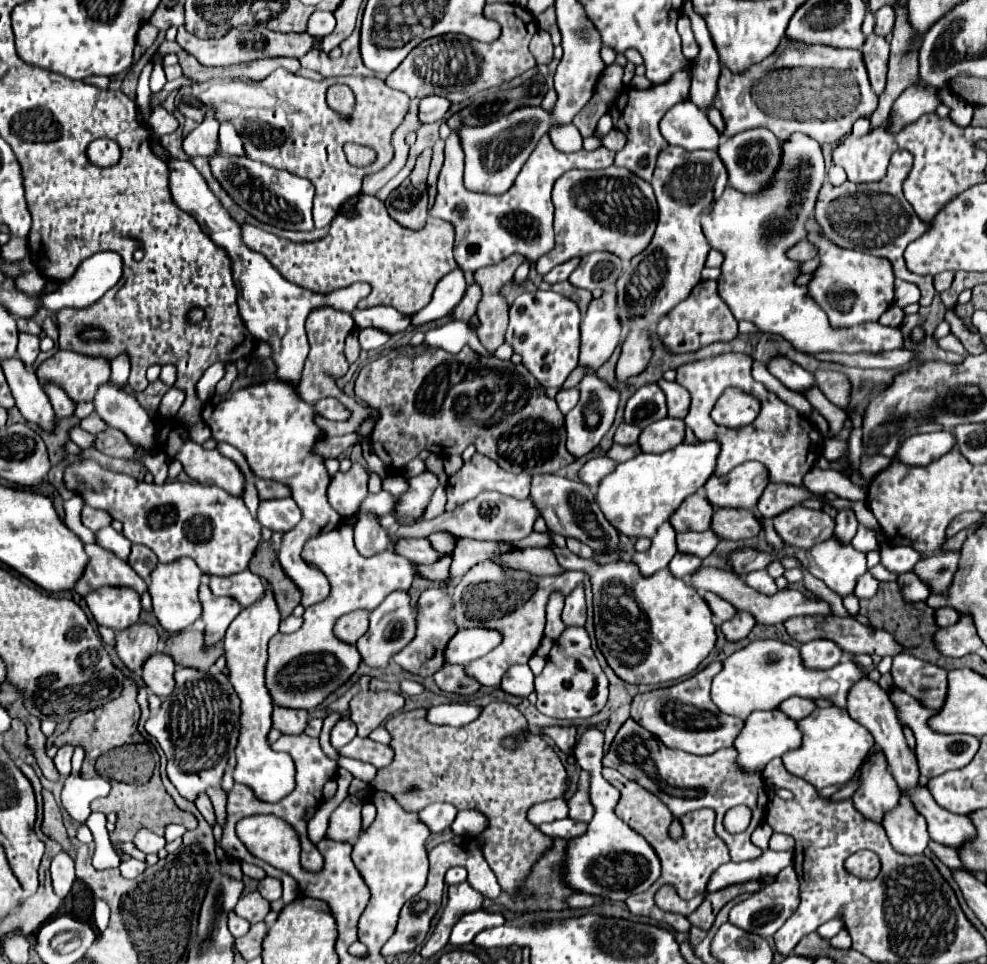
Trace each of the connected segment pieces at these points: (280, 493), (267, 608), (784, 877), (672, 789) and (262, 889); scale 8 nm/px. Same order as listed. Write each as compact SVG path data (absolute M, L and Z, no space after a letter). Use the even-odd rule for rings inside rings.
M258 479L256 481L256 489L258 489L258 497L264 499L280 499L280 497L288 497L290 489L282 483L276 481L268 481L268 479Z
M268 589L266 595L250 605L248 609L242 609L242 613L232 621L228 627L226 639L224 639L224 657L226 657L226 667L228 667L228 679L232 687L236 689L236 695L240 697L240 737L236 745L236 769L234 769L234 781L244 783L254 789L256 797L262 801L280 801L284 795L288 795L294 789L294 763L286 753L276 753L270 749L266 743L266 735L272 727L272 699L268 695L268 689L264 687L264 667L266 667L266 645L272 635L278 633L280 625L280 613L276 607L276 601L272 597L272 591Z
M788 867L788 869L782 869L780 875L776 875L774 883L764 885L764 889L756 891L748 899L736 903L730 911L730 923L748 933L758 933L760 937L772 937L798 905L800 905L798 877L794 873L794 867Z
M628 719L618 735L614 737L614 743L610 751L602 759L604 767L614 767L618 769L624 777L636 781L644 789L652 791L660 801L668 803L672 809L672 797L680 797L680 809L684 811L693 811L701 808L712 808L716 811L716 835L728 845L732 861L748 861L758 857L762 851L750 841L750 833L760 825L764 819L764 807L768 803L768 795L764 789L764 781L760 775L744 775L736 767L736 751L730 749L718 749L712 755L690 755L684 751L674 751L662 745L652 733L642 729L638 723ZM632 743L642 743L642 747L632 747ZM644 749L644 751L642 751ZM734 805L746 805L752 811L752 823L750 827L740 833L740 835L728 835L722 827L722 817L724 813L734 807Z
M264 877L258 885L258 893L266 899L266 901L276 901L282 897L282 883L278 879L272 877Z

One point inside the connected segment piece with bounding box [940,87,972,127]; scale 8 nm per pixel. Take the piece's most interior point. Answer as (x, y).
(960, 112)

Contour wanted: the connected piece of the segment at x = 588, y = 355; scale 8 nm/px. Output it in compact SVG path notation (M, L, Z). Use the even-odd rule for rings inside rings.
M612 289L612 291L604 291L604 295L600 299L594 299L590 303L588 313L586 313L586 317L581 321L580 363L588 365L594 371L604 361L608 361L608 357L616 349L618 341L620 341L620 317L616 313L616 291Z

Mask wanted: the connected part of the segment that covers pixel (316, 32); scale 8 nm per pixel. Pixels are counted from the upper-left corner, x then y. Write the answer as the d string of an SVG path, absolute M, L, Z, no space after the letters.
M314 11L308 19L308 25L306 25L306 33L308 35L314 35L316 39L324 39L336 25L336 19L330 11Z

